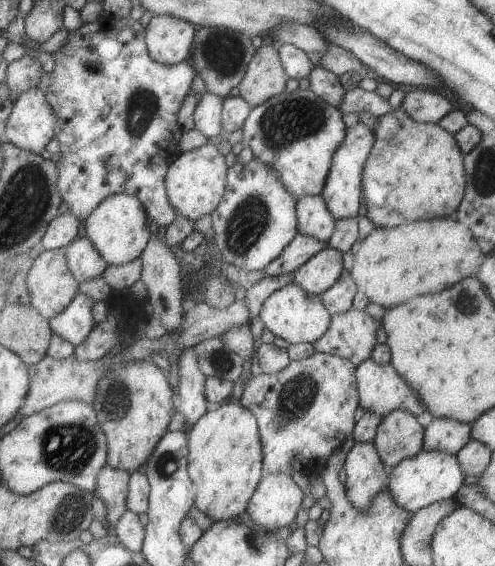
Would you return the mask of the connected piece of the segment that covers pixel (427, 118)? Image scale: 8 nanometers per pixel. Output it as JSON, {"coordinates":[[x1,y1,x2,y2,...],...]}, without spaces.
{"coordinates":[[411,90,403,96,400,107,415,122,437,123,452,110,449,100,441,93,437,90]]}

